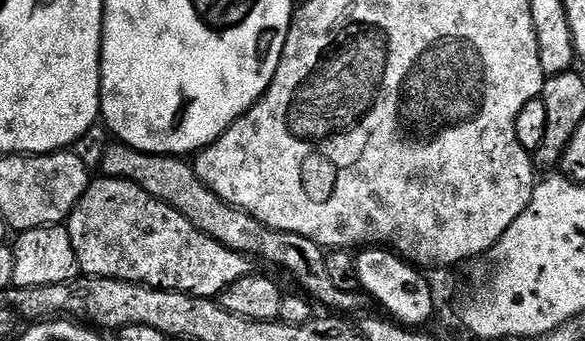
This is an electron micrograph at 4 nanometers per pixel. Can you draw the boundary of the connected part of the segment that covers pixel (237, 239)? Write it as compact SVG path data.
M111 142L111 145L103 152L101 172L103 176L128 180L141 186L145 194L153 194L153 198L173 206L173 210L189 218L189 222L193 222L193 226L197 226L201 234L209 234L209 238L221 242L229 250L252 258L260 256L265 263L272 264L275 268L284 268L304 288L300 289L312 301L320 300L327 307L324 309L334 310L339 314L359 311L362 313L364 311L362 308L369 304L368 297L362 291L342 292L333 286L324 268L324 249L317 242L301 234L265 226L253 214L225 203L217 194L213 194L213 190L209 190L209 186L205 186L205 182L201 182L194 167L186 159L142 152L122 142Z

